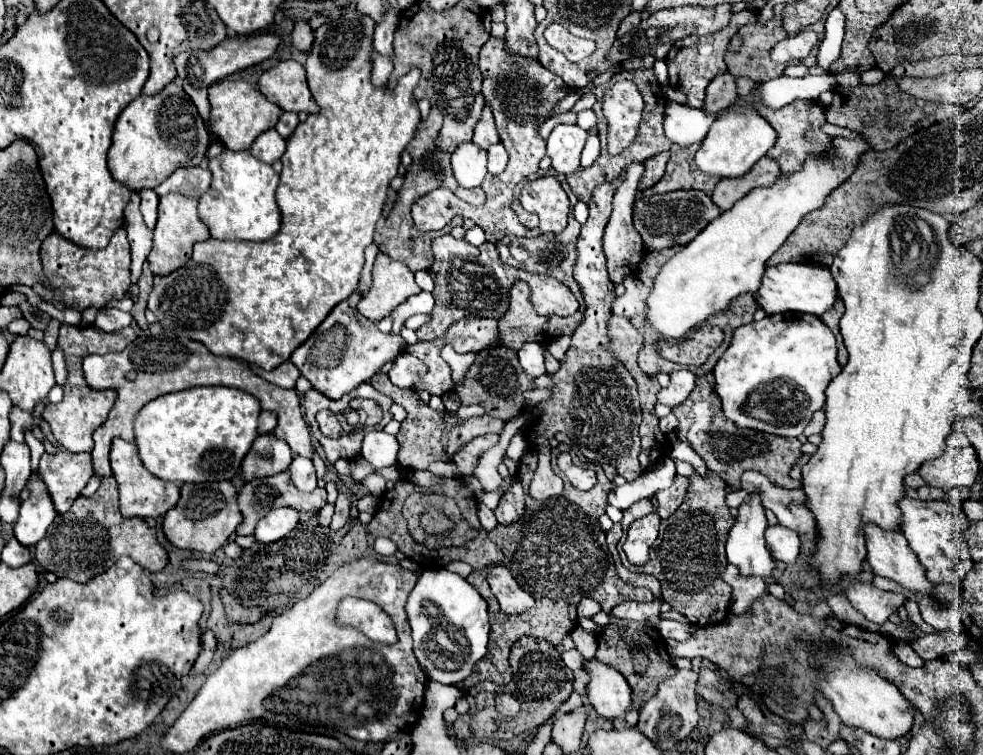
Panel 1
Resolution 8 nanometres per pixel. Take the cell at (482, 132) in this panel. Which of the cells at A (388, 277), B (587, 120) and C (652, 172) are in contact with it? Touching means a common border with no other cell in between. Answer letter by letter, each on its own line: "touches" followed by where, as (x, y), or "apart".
A: apart
B: apart
C: apart

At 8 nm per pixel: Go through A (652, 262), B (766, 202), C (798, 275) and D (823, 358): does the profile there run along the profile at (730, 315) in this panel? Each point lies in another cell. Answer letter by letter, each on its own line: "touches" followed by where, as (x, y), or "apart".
A: apart
B: touches (730, 303)
C: touches (756, 301)
D: touches (742, 324)

